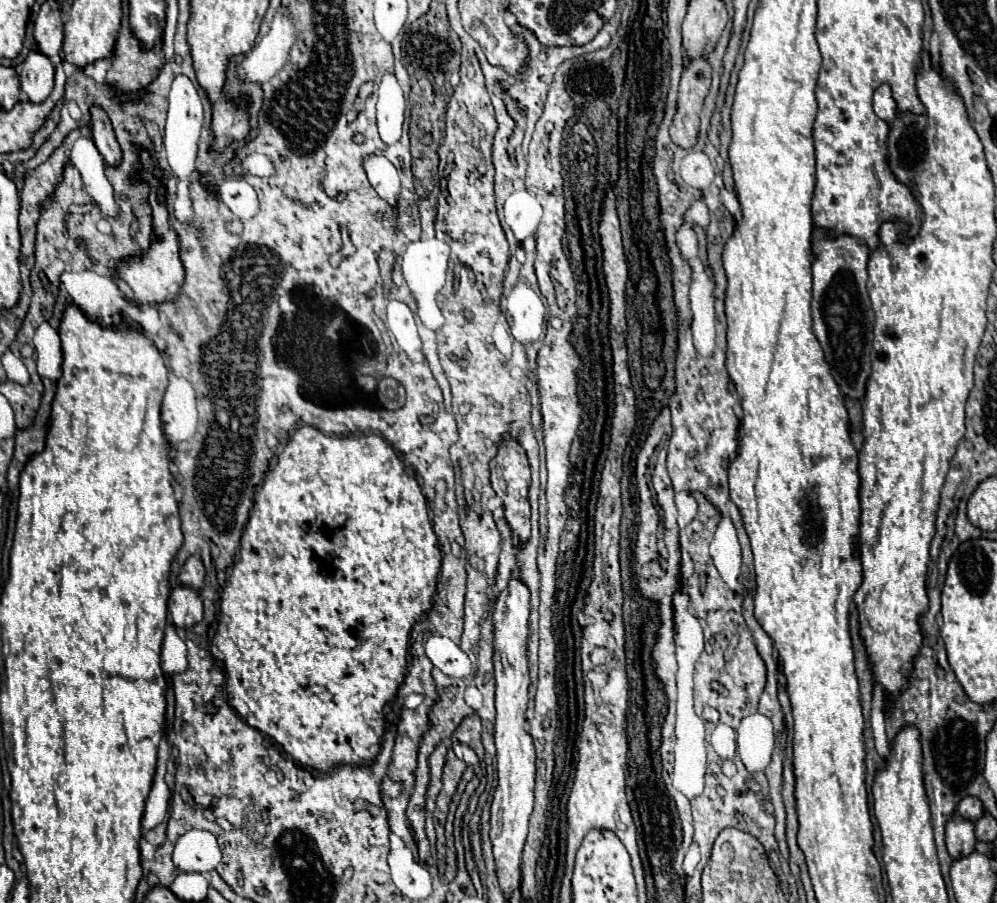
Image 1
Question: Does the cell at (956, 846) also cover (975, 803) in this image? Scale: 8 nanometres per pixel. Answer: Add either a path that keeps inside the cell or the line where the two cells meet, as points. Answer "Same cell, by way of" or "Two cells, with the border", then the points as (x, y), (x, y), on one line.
Two cells, with the border (956, 813), (959, 813), (959, 816), (961, 816), (961, 818), (965, 818), (965, 820), (970, 820), (974, 823)

